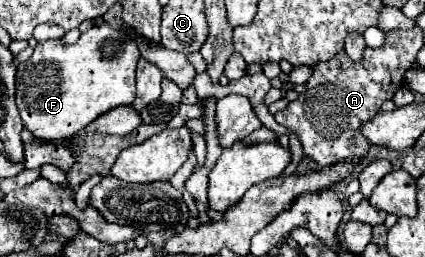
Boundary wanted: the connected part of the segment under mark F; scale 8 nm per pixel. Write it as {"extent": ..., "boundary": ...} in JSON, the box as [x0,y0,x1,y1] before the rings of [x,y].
{"extent":[16,23,140,141],"boundary":[[[106,23],[96,25],[90,31],[82,33],[74,45],[62,45],[60,39],[38,43],[32,57],[24,61],[16,71],[16,105],[24,127],[36,139],[42,141],[68,139],[86,129],[88,123],[92,123],[98,115],[120,105],[130,105],[136,95],[134,71],[138,59],[140,51],[136,43],[124,31],[112,29]]]}

